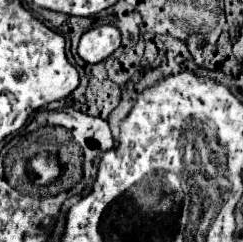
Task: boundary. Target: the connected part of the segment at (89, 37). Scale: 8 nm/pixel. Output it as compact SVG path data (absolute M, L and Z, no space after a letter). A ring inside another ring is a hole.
M101 25L83 33L79 43L79 55L87 63L99 63L107 59L121 45L121 33L115 25Z

